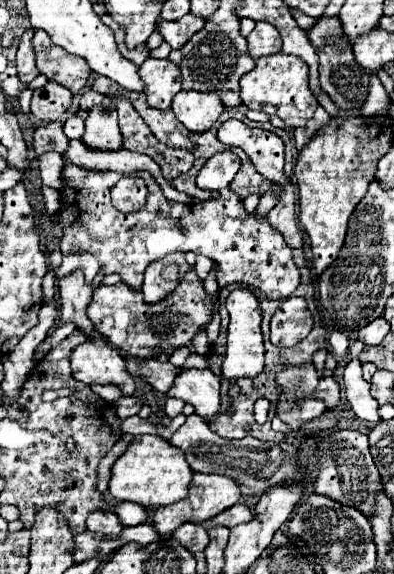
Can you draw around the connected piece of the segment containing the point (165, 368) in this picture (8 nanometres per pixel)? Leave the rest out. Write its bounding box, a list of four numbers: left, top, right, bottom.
[127,359,175,393]

